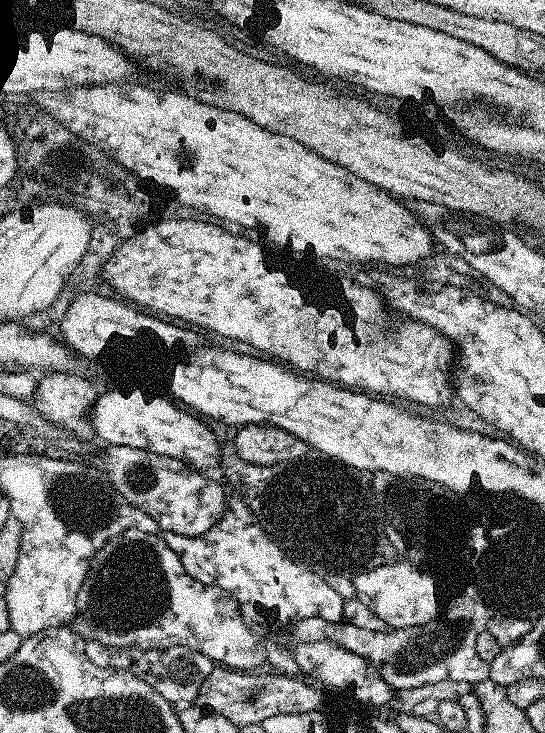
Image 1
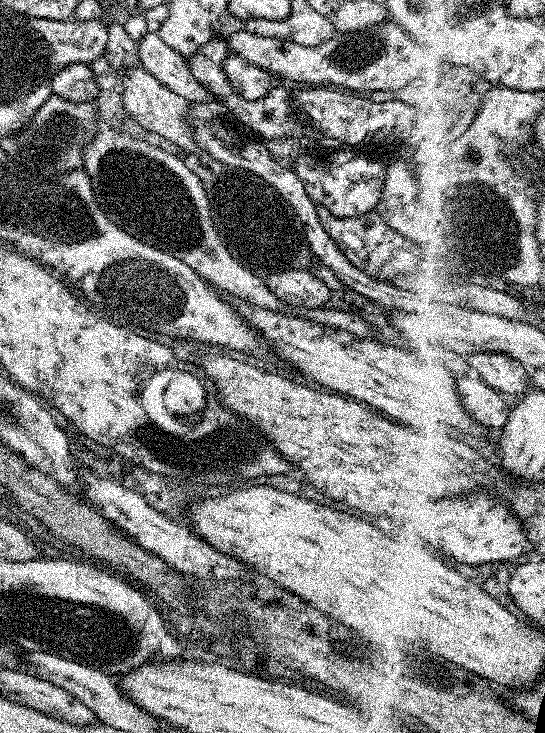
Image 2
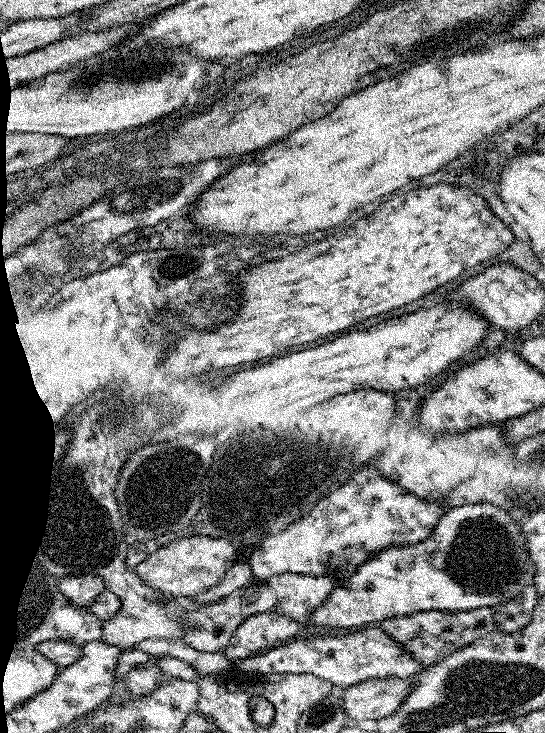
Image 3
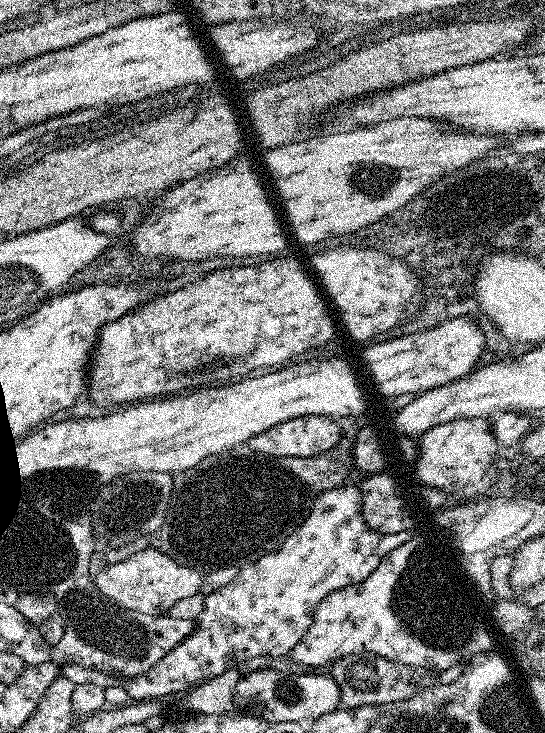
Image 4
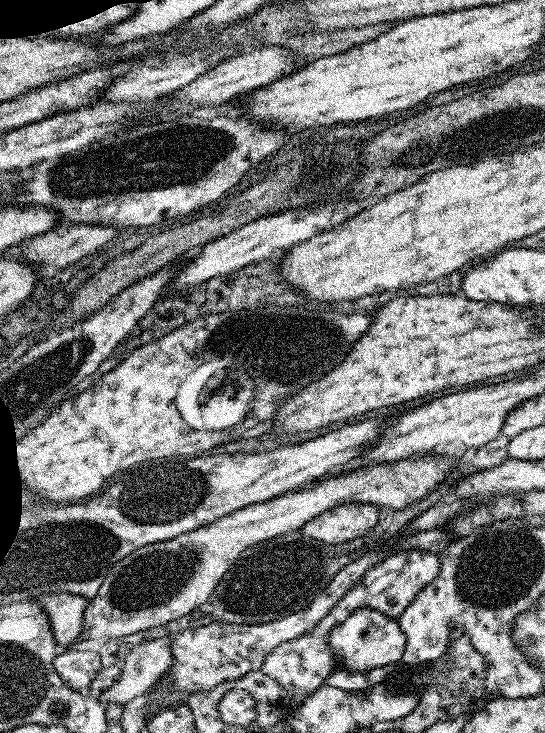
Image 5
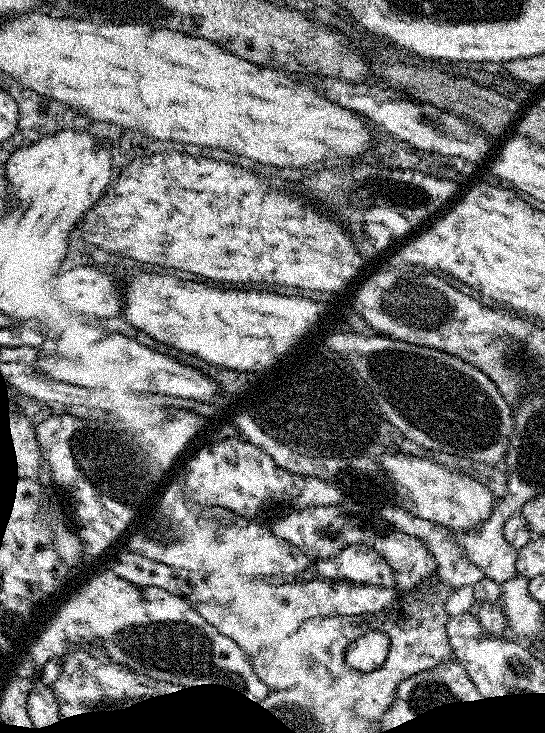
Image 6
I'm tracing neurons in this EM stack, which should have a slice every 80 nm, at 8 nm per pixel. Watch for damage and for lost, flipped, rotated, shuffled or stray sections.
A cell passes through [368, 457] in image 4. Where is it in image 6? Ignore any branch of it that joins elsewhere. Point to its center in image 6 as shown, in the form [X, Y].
[116, 362]

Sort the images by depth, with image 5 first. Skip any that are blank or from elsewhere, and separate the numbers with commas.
5, 2, 6, 3, 1, 4

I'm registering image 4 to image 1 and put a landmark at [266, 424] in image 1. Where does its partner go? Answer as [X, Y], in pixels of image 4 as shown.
[308, 421]

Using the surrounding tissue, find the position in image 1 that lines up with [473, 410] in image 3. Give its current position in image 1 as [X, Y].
[152, 438]

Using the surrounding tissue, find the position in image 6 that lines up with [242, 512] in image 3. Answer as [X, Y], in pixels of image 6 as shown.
[343, 430]

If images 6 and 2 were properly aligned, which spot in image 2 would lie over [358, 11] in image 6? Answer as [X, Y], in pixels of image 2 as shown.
[149, 628]

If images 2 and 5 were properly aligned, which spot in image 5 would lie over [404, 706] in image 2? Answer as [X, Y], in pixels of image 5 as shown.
[477, 92]

